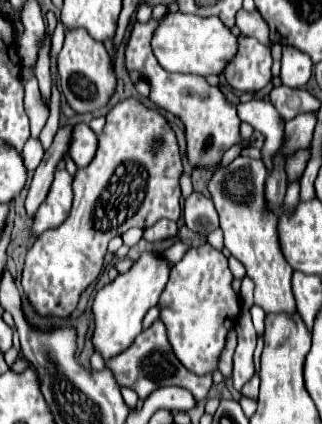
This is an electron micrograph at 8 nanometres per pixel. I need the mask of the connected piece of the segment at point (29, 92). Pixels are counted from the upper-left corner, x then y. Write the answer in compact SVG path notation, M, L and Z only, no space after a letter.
M36 79L26 83L24 109L26 109L26 115L30 117L30 131L32 131L34 137L38 137L46 119L48 119L48 109L40 103L40 91L38 91L38 81Z

